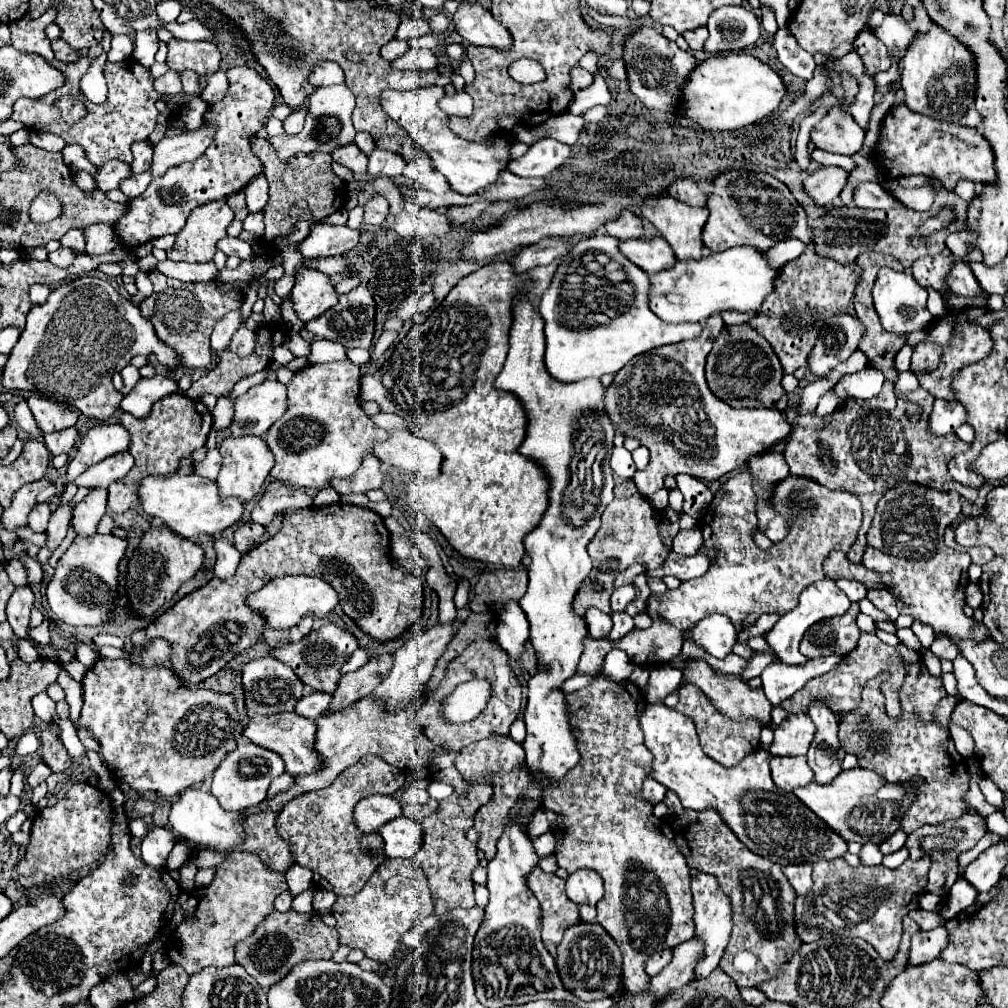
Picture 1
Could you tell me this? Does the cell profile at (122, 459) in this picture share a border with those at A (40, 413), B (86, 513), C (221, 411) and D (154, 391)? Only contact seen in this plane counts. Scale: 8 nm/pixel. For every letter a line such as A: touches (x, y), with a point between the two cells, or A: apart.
A: apart
B: touches (98, 486)
C: apart
D: apart

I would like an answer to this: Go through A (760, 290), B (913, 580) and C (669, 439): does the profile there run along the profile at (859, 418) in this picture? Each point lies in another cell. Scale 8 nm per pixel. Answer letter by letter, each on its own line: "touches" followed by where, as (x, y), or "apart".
A: apart
B: touches (909, 482)
C: touches (787, 423)

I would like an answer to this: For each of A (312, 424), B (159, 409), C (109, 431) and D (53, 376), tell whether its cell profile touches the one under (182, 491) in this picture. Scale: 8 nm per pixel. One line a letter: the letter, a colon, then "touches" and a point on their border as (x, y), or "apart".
A: apart
B: touches (150, 475)
C: apart
D: apart

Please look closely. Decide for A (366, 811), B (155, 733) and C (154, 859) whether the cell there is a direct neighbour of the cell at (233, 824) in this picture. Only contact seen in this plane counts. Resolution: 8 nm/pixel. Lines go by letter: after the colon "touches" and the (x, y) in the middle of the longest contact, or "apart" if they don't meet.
A: apart
B: touches (187, 787)
C: touches (174, 833)

